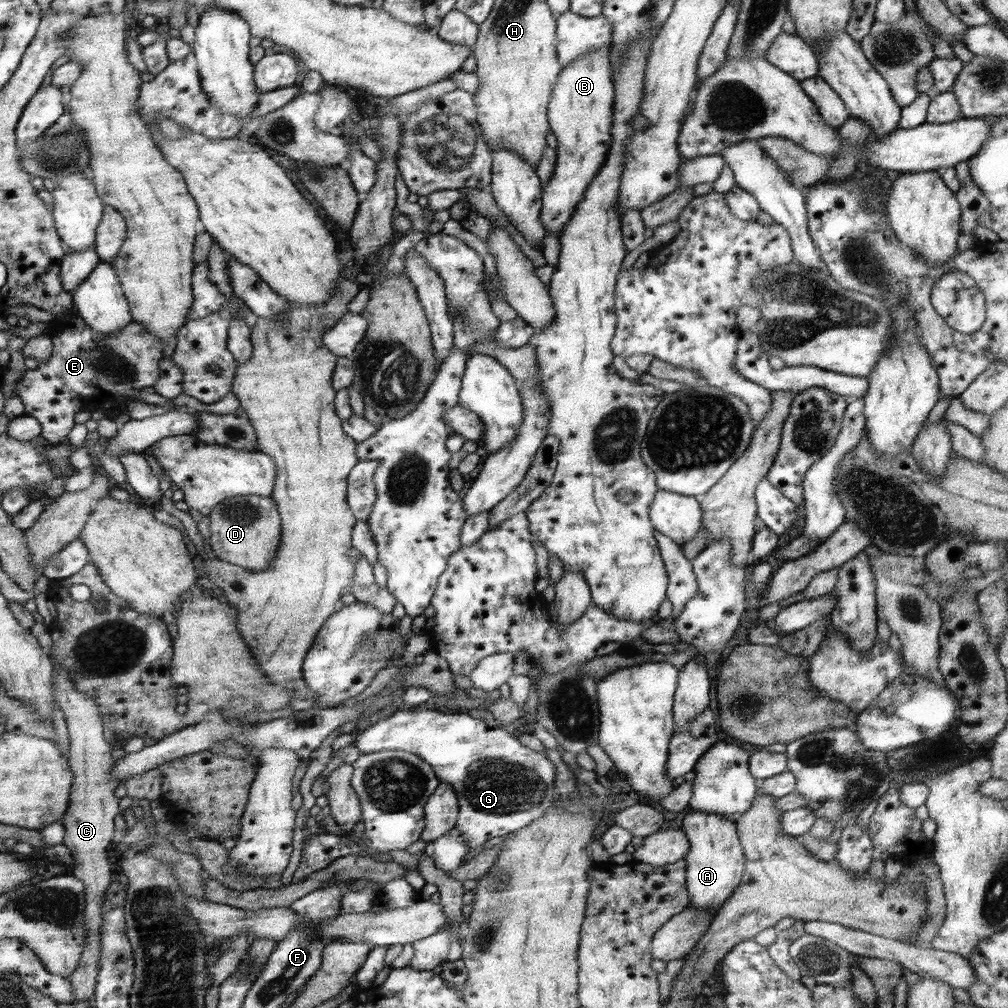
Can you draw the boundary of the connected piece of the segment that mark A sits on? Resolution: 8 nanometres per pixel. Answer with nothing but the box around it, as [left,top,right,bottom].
[681,810,745,916]

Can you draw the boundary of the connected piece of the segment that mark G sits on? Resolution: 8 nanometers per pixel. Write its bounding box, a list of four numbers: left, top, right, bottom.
[353,706,557,850]

